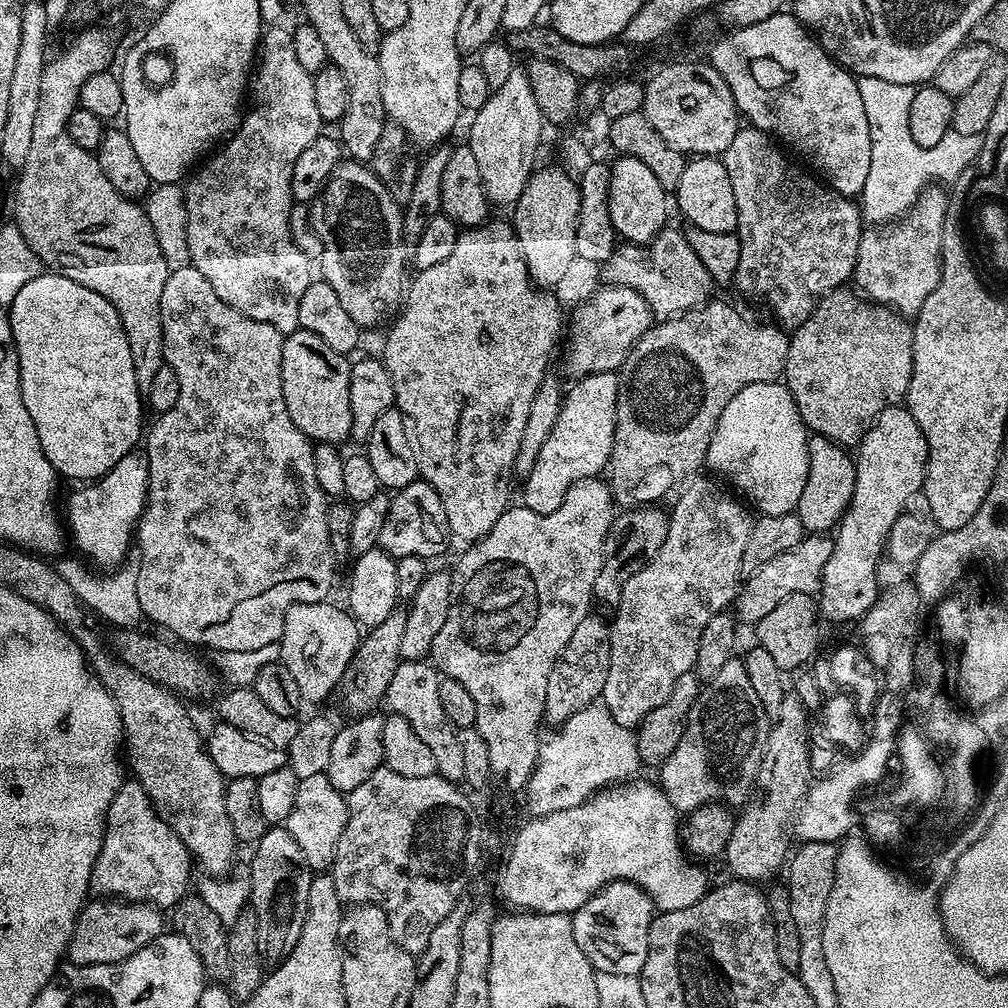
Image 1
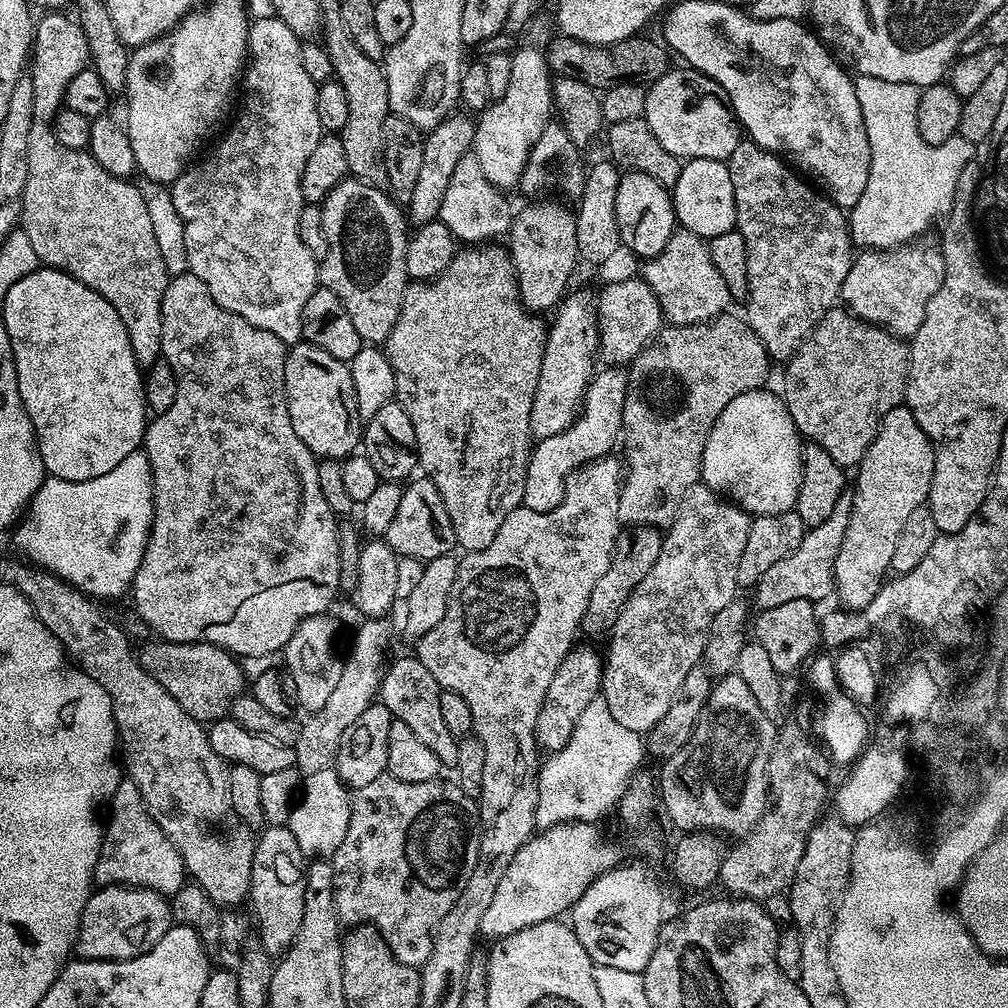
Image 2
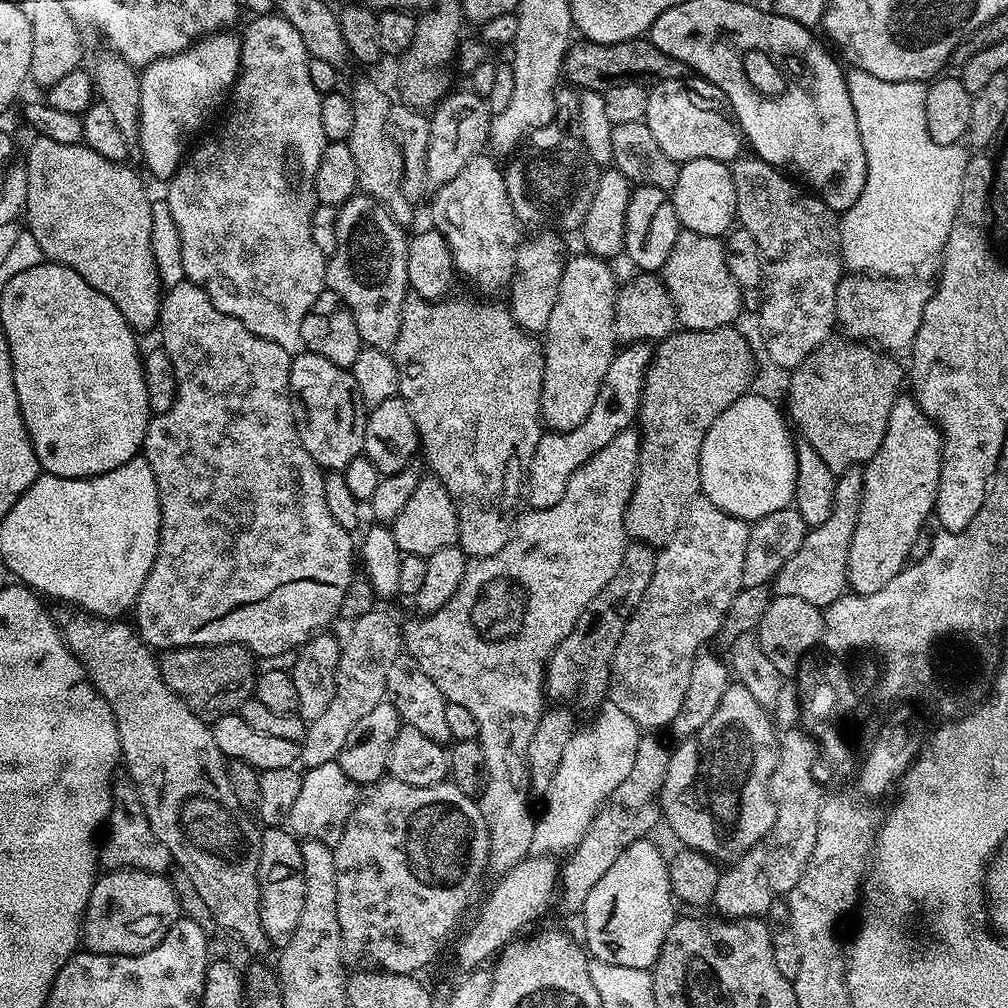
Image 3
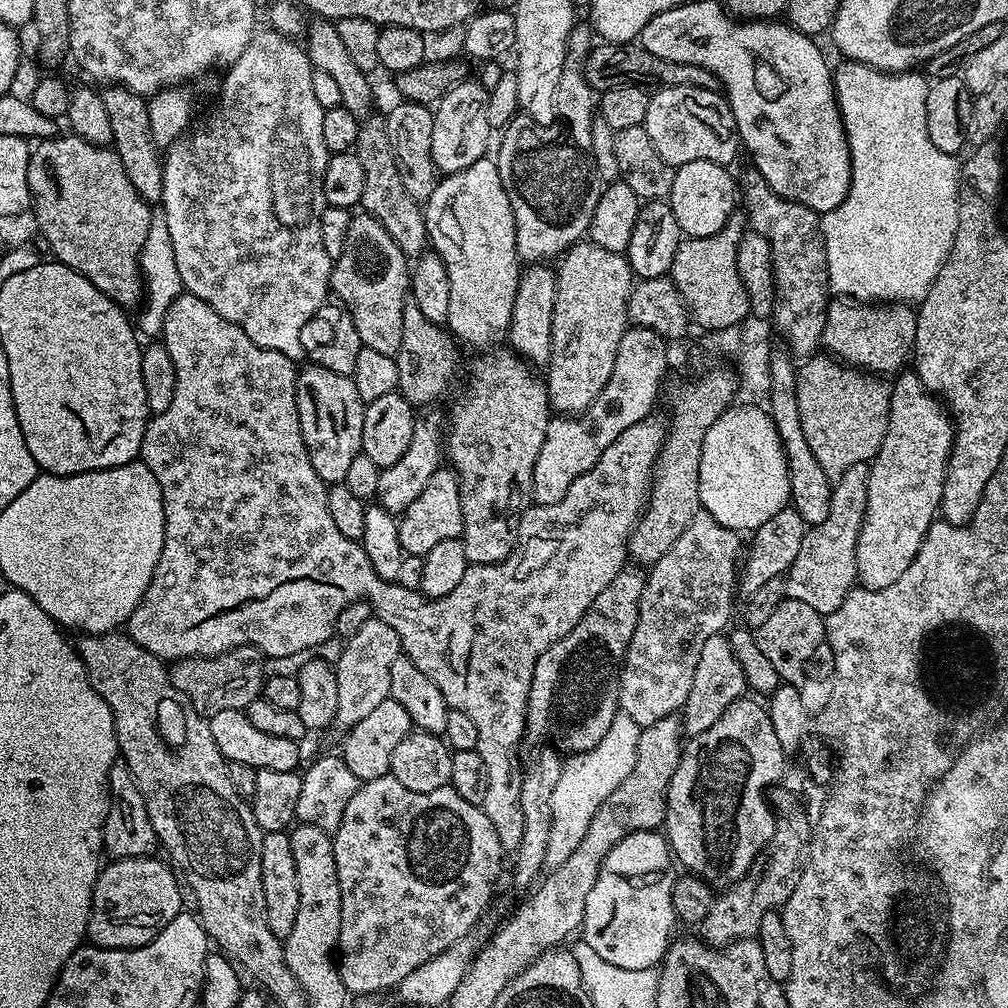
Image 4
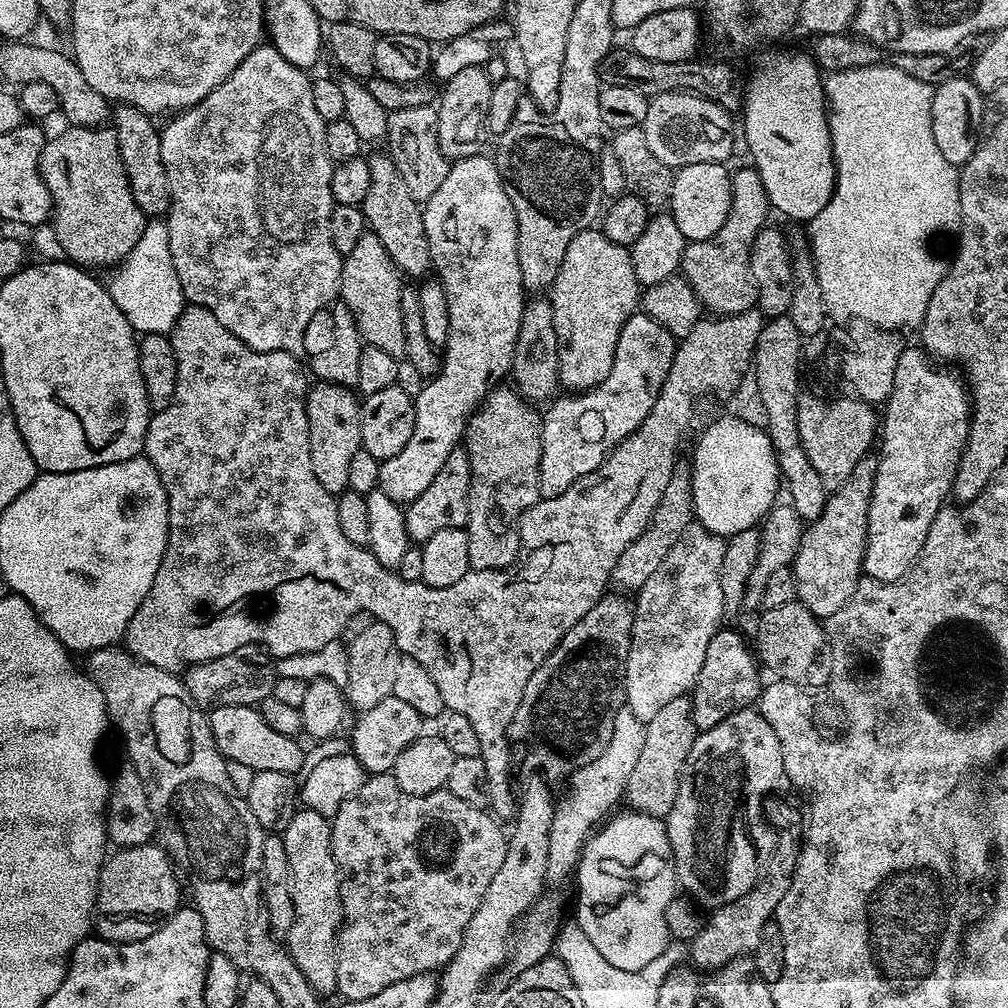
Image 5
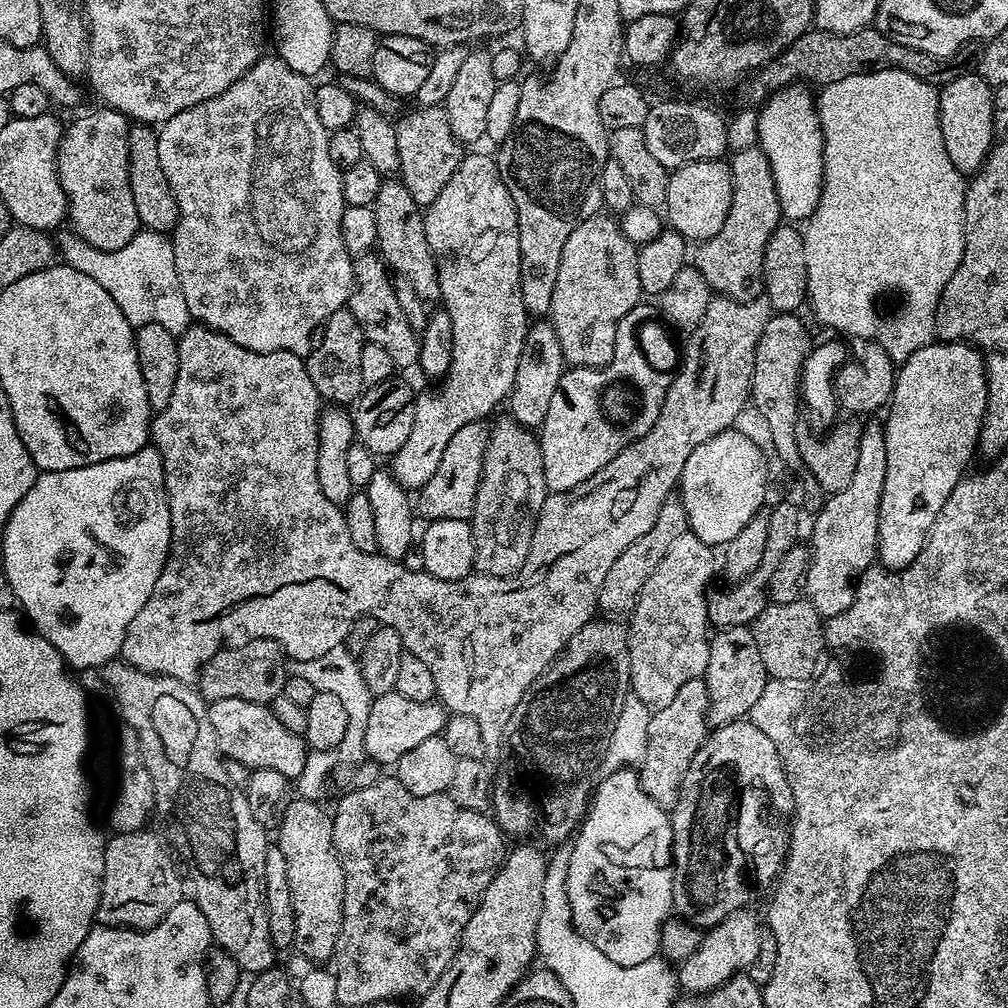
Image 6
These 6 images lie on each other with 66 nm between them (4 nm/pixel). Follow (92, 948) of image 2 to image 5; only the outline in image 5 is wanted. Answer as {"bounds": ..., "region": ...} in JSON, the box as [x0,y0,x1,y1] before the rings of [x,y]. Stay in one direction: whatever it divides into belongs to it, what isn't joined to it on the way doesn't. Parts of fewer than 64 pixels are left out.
{"bounds":[94,842,181,944],"region":[[[149,842],[133,848],[113,851],[100,871],[100,889],[96,891],[94,932],[99,939],[129,944],[154,934],[161,924],[181,907],[177,869],[159,843]]]}

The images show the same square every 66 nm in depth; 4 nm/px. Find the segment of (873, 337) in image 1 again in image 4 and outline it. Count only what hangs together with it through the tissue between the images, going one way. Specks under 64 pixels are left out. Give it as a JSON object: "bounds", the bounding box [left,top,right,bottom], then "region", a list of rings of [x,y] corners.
{"bounds":[797,355,892,482],"region":[[[820,355],[807,357],[797,367],[798,418],[802,418],[802,434],[806,434],[818,466],[835,482],[850,466],[868,464],[878,454],[888,425],[892,386],[883,384],[879,375],[845,366],[831,355]]]}

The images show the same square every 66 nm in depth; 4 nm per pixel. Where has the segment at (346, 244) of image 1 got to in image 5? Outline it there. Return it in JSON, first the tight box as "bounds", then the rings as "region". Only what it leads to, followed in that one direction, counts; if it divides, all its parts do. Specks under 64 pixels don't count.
{"bounds":[339,230,406,358],"region":[[[365,230],[362,238],[354,245],[354,250],[343,257],[340,265],[339,299],[350,310],[360,331],[360,339],[364,344],[378,346],[378,350],[400,358],[406,350],[406,330],[404,315],[400,303],[406,291],[405,281],[399,266],[386,252],[386,246],[378,242],[371,230]]]}

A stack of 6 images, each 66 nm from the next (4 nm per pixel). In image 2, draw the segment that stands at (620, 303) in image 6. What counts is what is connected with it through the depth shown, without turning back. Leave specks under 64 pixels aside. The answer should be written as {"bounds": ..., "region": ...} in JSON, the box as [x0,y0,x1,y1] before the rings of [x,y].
{"bounds":[530,291,600,441],"region":[[[569,291],[560,301],[547,325],[548,337],[542,354],[542,370],[538,370],[538,390],[534,390],[534,406],[530,406],[530,430],[533,441],[562,434],[576,421],[584,407],[584,395],[594,375],[592,356],[597,355],[600,326],[596,318],[593,293]]]}

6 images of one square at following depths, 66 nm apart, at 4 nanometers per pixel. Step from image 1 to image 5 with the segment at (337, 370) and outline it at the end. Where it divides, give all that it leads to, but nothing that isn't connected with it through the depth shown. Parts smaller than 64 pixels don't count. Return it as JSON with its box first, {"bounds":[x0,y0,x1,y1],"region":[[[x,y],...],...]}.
{"bounds":[306,382,361,497],"region":[[[316,382],[308,389],[306,418],[310,426],[310,466],[322,490],[334,497],[349,491],[350,462],[361,448],[360,405],[357,393],[343,384]]]}

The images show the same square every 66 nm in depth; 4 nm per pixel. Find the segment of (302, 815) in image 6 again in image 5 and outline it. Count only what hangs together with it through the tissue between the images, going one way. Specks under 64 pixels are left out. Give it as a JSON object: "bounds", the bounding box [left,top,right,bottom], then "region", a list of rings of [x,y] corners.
{"bounds":[282,807,344,994],"region":[[[301,807],[282,835],[286,862],[290,862],[294,902],[294,926],[290,926],[286,937],[286,951],[316,993],[332,994],[336,992],[336,939],[344,921],[340,871],[332,853],[332,826],[329,817]]]}

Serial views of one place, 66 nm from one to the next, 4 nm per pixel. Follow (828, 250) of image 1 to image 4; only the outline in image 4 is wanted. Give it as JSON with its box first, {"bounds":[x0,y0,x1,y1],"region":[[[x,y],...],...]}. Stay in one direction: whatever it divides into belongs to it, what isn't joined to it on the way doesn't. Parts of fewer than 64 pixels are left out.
{"bounds":[738,170,830,358],"region":[[[755,170],[738,176],[738,192],[743,203],[744,200],[748,203],[751,231],[762,234],[772,243],[772,262],[776,269],[775,327],[784,331],[793,357],[807,358],[821,347],[830,303],[820,216],[798,202],[782,198]]]}

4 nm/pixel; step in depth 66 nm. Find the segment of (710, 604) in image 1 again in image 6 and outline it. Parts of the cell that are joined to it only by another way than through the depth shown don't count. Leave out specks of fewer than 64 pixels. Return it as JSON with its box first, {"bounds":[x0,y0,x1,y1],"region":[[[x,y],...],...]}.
{"bounds":[626,530,718,710],"region":[[[690,530],[682,534],[666,550],[666,558],[658,562],[654,574],[642,586],[642,594],[638,594],[638,602],[630,614],[626,627],[628,630],[628,649],[630,650],[630,685],[631,695],[637,696],[649,709],[655,710],[666,706],[666,702],[674,699],[681,686],[686,682],[699,680],[706,670],[706,662],[710,662],[710,621],[708,619],[708,595],[712,575],[718,572],[718,556],[713,545],[702,542]]]}

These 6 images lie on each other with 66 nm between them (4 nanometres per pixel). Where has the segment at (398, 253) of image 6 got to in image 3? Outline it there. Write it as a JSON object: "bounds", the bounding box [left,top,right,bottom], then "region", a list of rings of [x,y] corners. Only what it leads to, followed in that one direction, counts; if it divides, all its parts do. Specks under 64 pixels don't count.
{"bounds":[346,80,414,226],"region":[[[372,80],[358,81],[350,91],[350,99],[354,110],[354,126],[350,129],[346,143],[354,157],[354,166],[358,166],[359,191],[377,200],[397,224],[408,226],[414,204],[402,194],[402,154],[398,154],[398,146],[387,132],[386,114],[390,100],[384,97],[383,90]]]}

